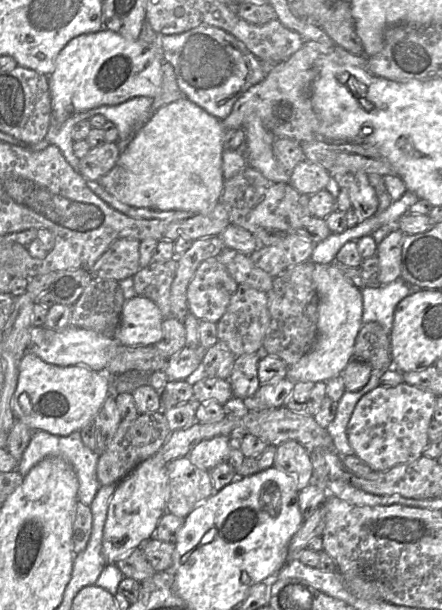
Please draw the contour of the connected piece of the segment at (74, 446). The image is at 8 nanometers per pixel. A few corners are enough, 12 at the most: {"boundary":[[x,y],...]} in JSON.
{"boundary":[[33,431],[16,469],[25,476],[47,457],[71,465],[78,500],[90,506],[100,487],[99,455],[80,431]]}

